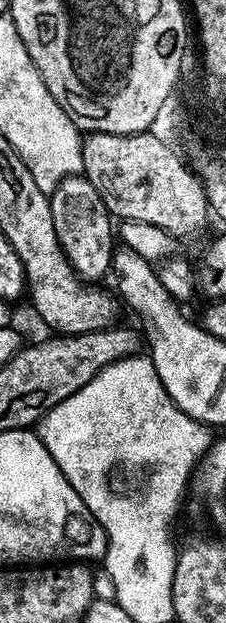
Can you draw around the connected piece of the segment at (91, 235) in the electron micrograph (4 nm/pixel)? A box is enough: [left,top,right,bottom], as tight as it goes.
[48,173,116,281]

